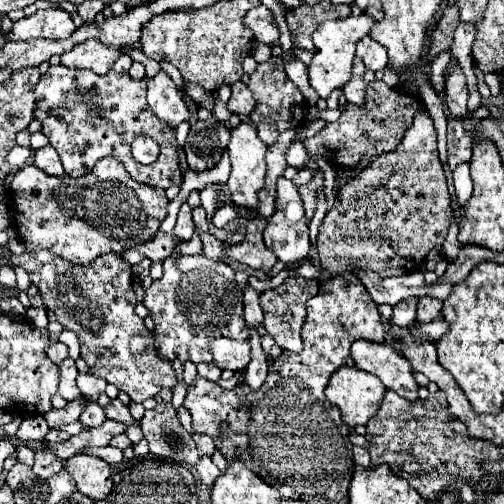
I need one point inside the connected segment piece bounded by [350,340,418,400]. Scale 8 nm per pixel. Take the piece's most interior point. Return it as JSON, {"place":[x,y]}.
{"place":[381,359]}

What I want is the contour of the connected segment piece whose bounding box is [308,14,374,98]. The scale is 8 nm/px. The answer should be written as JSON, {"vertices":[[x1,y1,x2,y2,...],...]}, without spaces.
{"vertices":[[366,14,348,16,344,20,330,20,330,22,324,22,318,26,318,30,312,36,316,50,314,50,312,64,308,66,308,78,310,78,310,86,318,92,320,98,328,98,334,88,340,88,346,84,346,80,350,80,354,48,356,48,358,40,362,40,364,36,370,34,372,26,374,26,374,20]]}

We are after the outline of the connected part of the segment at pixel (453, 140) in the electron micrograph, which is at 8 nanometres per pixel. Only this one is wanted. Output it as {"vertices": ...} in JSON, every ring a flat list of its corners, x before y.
{"vertices":[[448,116,448,168,456,170,458,164,472,160,472,134,466,132,464,120]]}

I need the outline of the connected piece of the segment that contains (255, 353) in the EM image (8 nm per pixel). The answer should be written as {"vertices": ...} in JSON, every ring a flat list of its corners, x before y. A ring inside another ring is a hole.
{"vertices":[[254,332,254,336,248,338,250,346,252,346,252,360,244,370,244,384,252,390,258,390,268,374,268,366,266,366,266,352,260,346,260,336,258,332]]}

